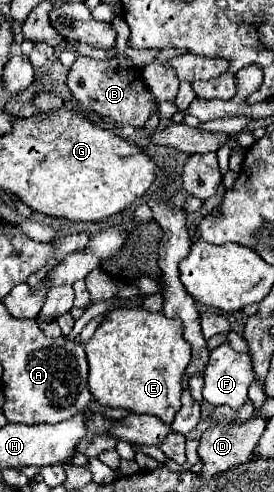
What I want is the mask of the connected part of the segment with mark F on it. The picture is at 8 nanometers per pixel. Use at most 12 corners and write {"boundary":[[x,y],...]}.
{"boundary":[[210,351],[204,401],[240,411],[254,379],[250,357]]}

